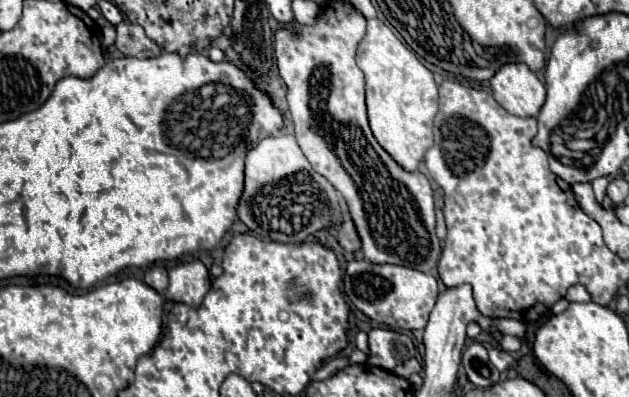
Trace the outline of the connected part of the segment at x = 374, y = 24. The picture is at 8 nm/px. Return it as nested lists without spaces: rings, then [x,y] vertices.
[[[371,18],[367,20],[367,34],[361,40],[357,48],[357,66],[365,74],[365,90],[367,90],[367,118],[371,132],[375,140],[383,146],[383,150],[403,168],[409,172],[415,172],[419,162],[423,160],[423,154],[433,146],[433,118],[439,108],[437,98],[437,84],[433,80],[433,74],[421,64],[417,54],[407,48],[381,20]]]

